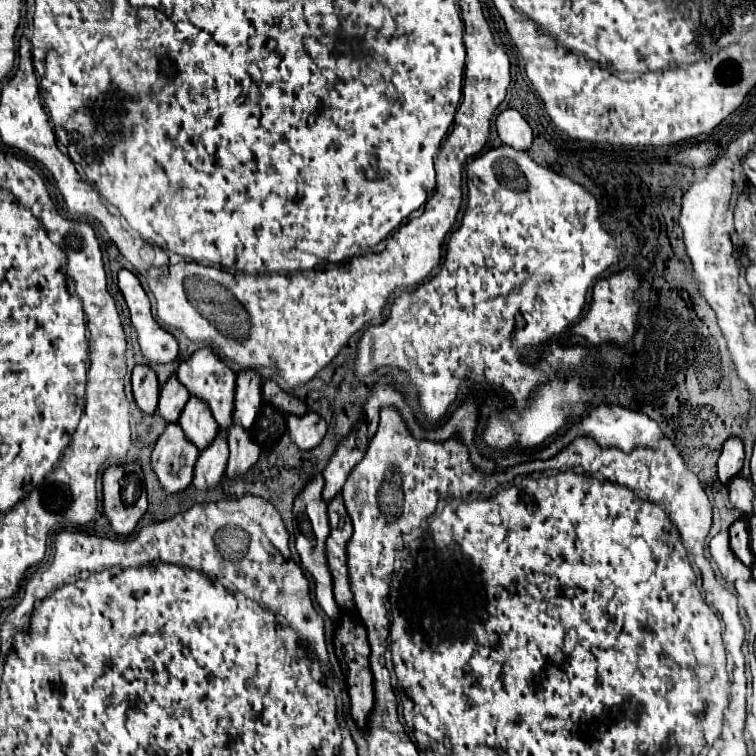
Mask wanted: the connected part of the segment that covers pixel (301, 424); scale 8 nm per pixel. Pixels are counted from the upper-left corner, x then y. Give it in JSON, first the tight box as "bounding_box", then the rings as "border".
{"bounding_box":[289,412,327,450],"border":[[[307,412],[301,418],[289,416],[289,432],[291,440],[301,448],[301,450],[311,450],[321,444],[325,436],[327,424],[317,412]]]}

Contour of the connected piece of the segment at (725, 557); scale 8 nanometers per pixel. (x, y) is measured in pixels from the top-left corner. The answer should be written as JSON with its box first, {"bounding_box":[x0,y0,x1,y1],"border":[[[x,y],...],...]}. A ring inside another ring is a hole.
{"bounding_box":[709,530,751,584],"border":[[[723,530],[715,538],[711,538],[709,552],[711,552],[713,560],[717,562],[727,584],[733,584],[737,578],[743,578],[743,580],[751,578],[751,570],[743,562],[737,562],[735,554],[729,548],[729,532]]]}

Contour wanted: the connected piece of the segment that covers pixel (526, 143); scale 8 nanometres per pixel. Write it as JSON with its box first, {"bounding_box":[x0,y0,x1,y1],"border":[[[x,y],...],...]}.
{"bounding_box":[497,110,533,150],"border":[[[503,110],[497,116],[497,134],[503,144],[509,144],[517,150],[529,150],[533,142],[533,132],[527,120],[517,110]]]}

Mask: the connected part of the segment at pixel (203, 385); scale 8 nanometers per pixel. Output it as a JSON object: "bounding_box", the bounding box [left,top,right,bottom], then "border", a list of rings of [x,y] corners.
{"bounding_box":[177,348,235,428],"border":[[[199,348],[187,360],[181,362],[177,370],[177,378],[187,386],[193,396],[199,396],[209,404],[213,418],[221,428],[229,428],[233,424],[233,402],[235,402],[235,372],[209,348]]]}

